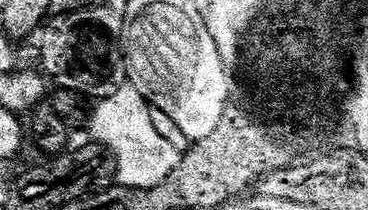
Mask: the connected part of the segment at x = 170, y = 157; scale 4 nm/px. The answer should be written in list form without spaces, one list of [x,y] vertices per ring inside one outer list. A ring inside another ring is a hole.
[[[131,86],[119,88],[112,96],[99,101],[90,112],[91,139],[103,144],[118,162],[116,179],[122,188],[153,188],[167,180],[180,164],[181,149],[170,146],[158,130],[154,130],[152,108],[139,90]]]

